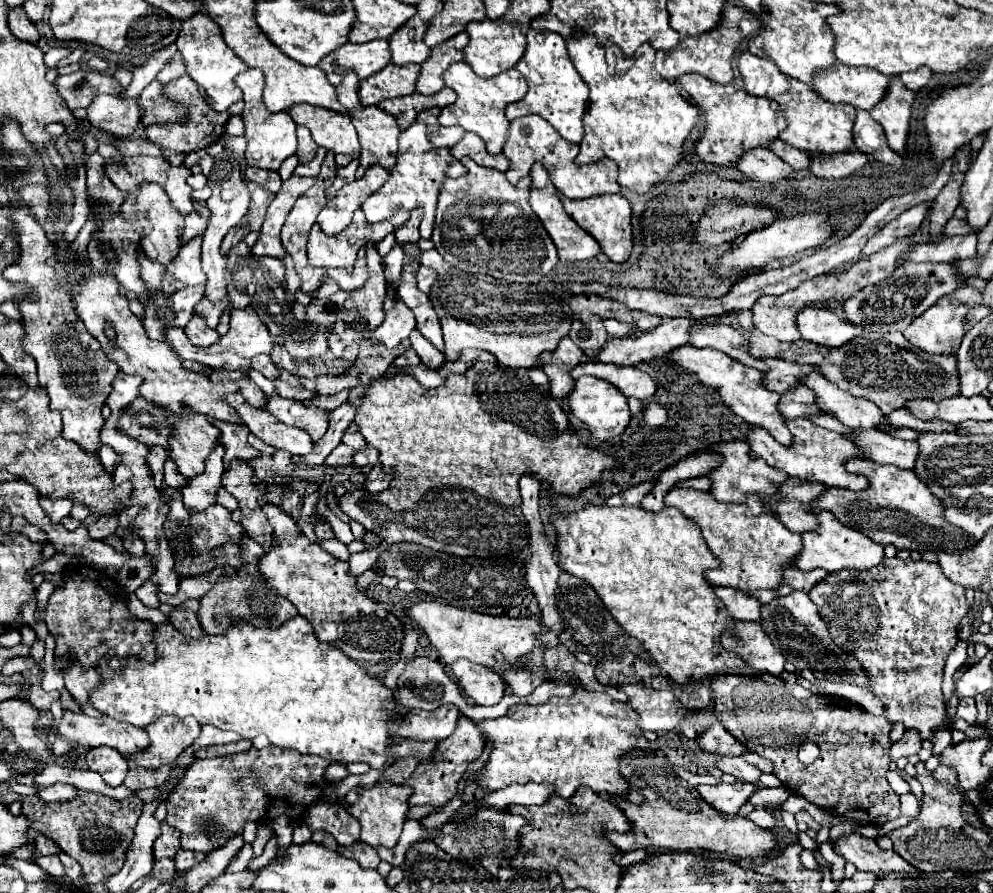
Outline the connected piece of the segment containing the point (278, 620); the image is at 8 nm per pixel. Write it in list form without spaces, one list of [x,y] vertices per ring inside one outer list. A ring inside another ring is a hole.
[[[252,538],[242,540],[242,556],[244,556],[244,566],[240,572],[236,572],[234,578],[222,578],[218,584],[200,600],[200,610],[198,610],[198,620],[204,628],[206,634],[224,634],[234,622],[248,622],[252,626],[260,628],[280,628],[284,622],[290,618],[298,616],[296,608],[292,602],[286,598],[278,596],[274,588],[266,582],[266,578],[258,570],[258,562],[264,556],[264,550],[260,544],[256,544]]]

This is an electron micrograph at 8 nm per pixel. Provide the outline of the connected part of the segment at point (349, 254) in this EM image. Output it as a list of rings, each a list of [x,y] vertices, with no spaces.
[[[356,210],[354,218],[352,218],[352,224],[346,230],[342,230],[338,236],[326,236],[318,226],[312,226],[312,232],[310,232],[310,238],[308,238],[308,260],[310,260],[312,266],[318,266],[318,268],[346,268],[348,272],[352,272],[354,262],[356,262],[356,254],[364,244],[384,240],[386,234],[394,232],[402,224],[404,224],[404,220],[400,220],[398,214],[392,220],[370,224],[364,218],[364,212]]]

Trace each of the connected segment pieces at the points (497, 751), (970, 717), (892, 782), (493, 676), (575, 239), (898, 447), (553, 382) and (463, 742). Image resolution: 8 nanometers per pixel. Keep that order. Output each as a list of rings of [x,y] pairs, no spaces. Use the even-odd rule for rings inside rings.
[[[574,684],[574,696],[572,698],[552,698],[546,704],[540,706],[512,706],[506,716],[498,720],[484,720],[478,726],[484,730],[486,738],[492,740],[492,754],[484,768],[480,770],[476,782],[480,786],[486,786],[490,790],[500,790],[508,784],[528,784],[528,782],[540,782],[540,784],[556,784],[556,794],[570,798],[580,786],[590,786],[596,794],[626,794],[630,784],[620,774],[620,760],[630,754],[632,750],[644,750],[650,752],[652,746],[648,738],[644,738],[644,732],[638,726],[638,712],[630,708],[624,702],[614,700],[606,692],[586,692],[582,686]]]
[[[964,698],[958,704],[958,716],[964,718],[968,724],[974,724],[976,722],[976,704],[974,704],[972,698]]]
[[[889,770],[886,778],[889,782],[889,785],[894,787],[895,791],[902,791],[902,794],[910,791],[909,784],[896,771]]]
[[[460,660],[460,662],[452,664],[452,672],[458,680],[460,690],[466,696],[470,696],[476,704],[494,706],[500,702],[500,698],[506,692],[506,684],[504,684],[502,676],[486,666],[472,664],[468,660]]]
[[[536,164],[532,168],[532,196],[530,196],[530,206],[532,210],[536,212],[536,216],[542,220],[544,228],[548,230],[548,234],[552,236],[556,248],[558,248],[558,256],[560,260],[564,262],[580,262],[580,260],[590,260],[594,258],[598,252],[600,252],[600,246],[596,244],[596,240],[586,232],[582,230],[564,210],[562,206],[562,200],[560,200],[560,194],[556,194],[556,186],[552,184],[548,172],[544,170],[544,166]]]
[[[854,430],[854,444],[860,448],[860,456],[906,470],[914,470],[920,452],[918,442],[906,442],[880,430]]]
[[[562,338],[560,346],[552,354],[544,354],[544,362],[548,366],[542,366],[546,376],[550,378],[550,394],[558,400],[562,400],[564,410],[568,412],[568,396],[574,390],[574,380],[570,376],[570,370],[582,362],[584,352],[576,348],[576,344],[570,338]]]
[[[460,716],[454,734],[438,742],[438,748],[436,748],[436,754],[434,754],[432,762],[422,762],[420,766],[416,766],[416,770],[412,772],[412,776],[406,780],[406,784],[414,790],[412,796],[410,796],[410,800],[408,800],[410,806],[430,804],[430,806],[442,808],[450,798],[454,798],[456,796],[458,780],[462,778],[462,774],[468,768],[468,764],[474,762],[482,754],[484,744],[486,744],[484,734],[476,726],[476,722],[472,722],[466,716]]]

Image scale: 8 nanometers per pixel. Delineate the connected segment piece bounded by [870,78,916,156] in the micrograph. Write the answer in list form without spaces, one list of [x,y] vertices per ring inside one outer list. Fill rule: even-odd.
[[[892,78],[892,86],[888,88],[888,94],[870,112],[872,118],[882,124],[888,146],[900,156],[906,156],[906,142],[910,134],[914,100],[916,100],[916,92],[908,90],[900,78]]]

